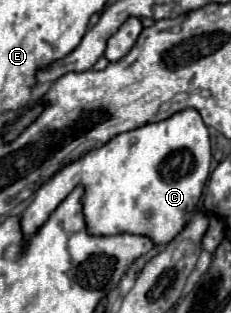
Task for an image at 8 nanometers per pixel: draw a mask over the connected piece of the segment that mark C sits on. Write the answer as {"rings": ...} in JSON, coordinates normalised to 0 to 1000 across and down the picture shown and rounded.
{"rings":[[[805,348],[805,355],[762,361],[736,380],[693,387],[693,393],[649,393],[632,406],[528,425],[528,431],[476,444],[433,476],[407,476],[407,482],[372,489],[355,508],[268,534],[234,565],[216,565],[216,578],[199,578],[147,617],[139,649],[87,687],[104,776],[130,770],[130,757],[208,706],[216,681],[338,591],[364,604],[355,681],[364,681],[364,706],[372,706],[390,751],[468,757],[468,751],[563,744],[563,751],[649,757],[675,783],[736,776],[805,725],[805,712],[823,706],[823,693],[848,674],[874,604],[909,559],[909,508],[918,508],[918,470],[909,470],[900,406],[883,399],[883,387],[848,348]]]}

